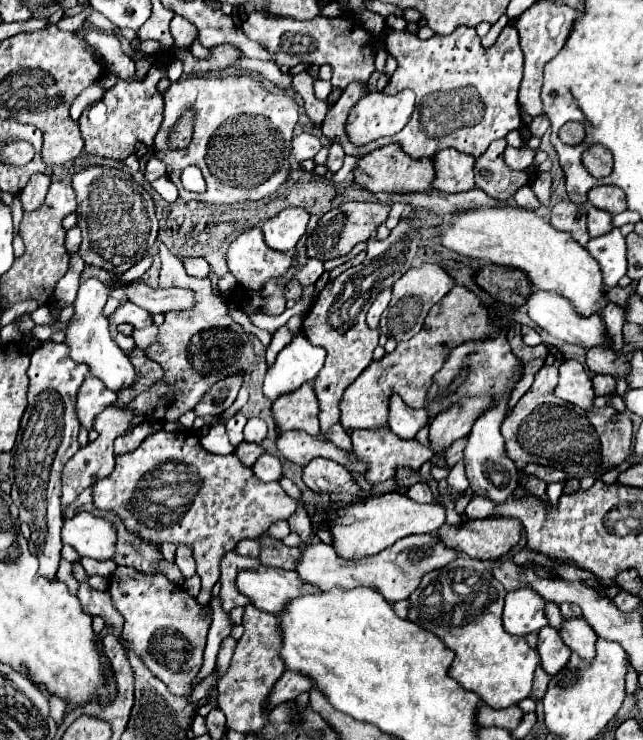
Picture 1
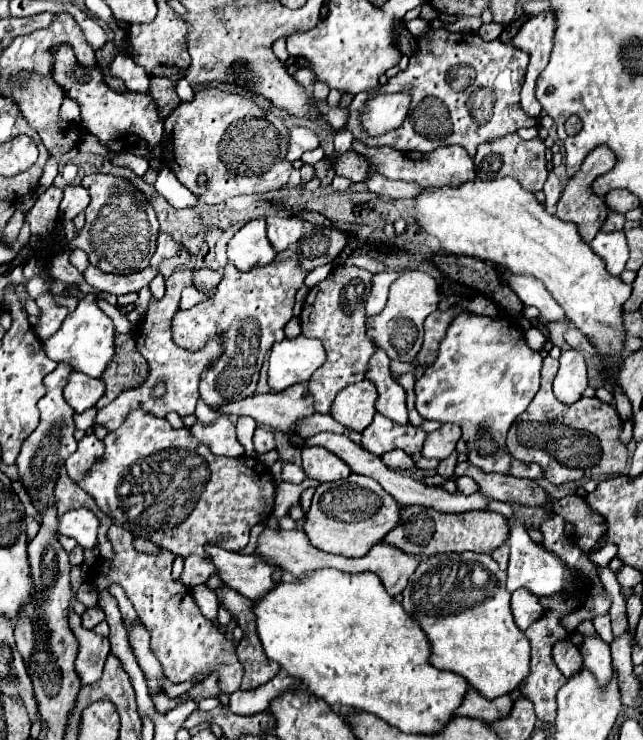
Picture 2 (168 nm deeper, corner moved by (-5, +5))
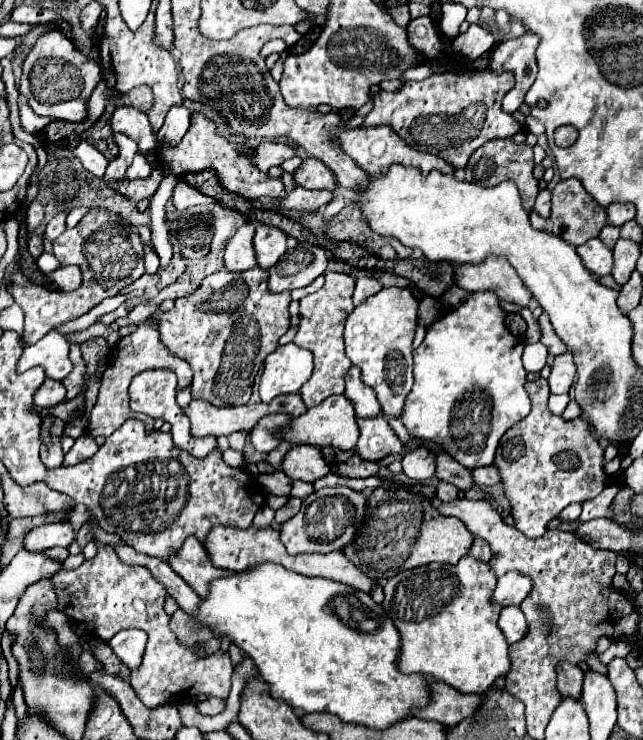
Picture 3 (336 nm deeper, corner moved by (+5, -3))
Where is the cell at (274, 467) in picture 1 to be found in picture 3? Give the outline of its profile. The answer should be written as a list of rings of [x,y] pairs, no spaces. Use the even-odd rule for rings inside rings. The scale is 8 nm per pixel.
[[[294,481],[294,485],[292,485],[292,497],[300,497],[300,499],[304,499],[304,497],[308,497],[312,491],[314,491],[314,485],[312,485],[312,483]]]

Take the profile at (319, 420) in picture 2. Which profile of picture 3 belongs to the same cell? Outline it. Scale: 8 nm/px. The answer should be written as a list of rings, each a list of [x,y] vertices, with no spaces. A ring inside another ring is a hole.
[[[272,413],[272,415],[266,415],[262,417],[254,429],[250,431],[250,441],[254,445],[256,451],[260,453],[268,453],[272,451],[276,445],[278,445],[278,439],[274,437],[274,431],[280,427],[286,427],[290,421],[290,415],[286,413]]]

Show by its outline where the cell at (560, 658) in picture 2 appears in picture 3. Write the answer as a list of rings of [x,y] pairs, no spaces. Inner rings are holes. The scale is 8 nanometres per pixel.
[[[560,663],[556,671],[558,671],[558,689],[560,689],[562,697],[580,699],[584,671],[572,663]]]

